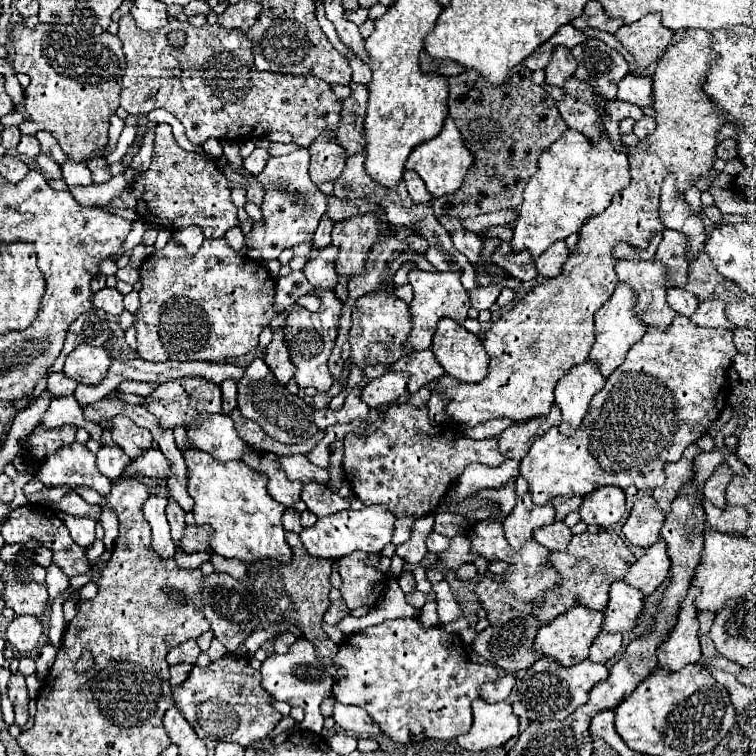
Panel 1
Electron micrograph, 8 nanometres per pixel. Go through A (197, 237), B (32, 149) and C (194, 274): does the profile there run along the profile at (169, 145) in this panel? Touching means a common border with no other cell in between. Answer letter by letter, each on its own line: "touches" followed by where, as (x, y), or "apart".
A: touches (190, 226)
B: apart
C: touches (215, 237)

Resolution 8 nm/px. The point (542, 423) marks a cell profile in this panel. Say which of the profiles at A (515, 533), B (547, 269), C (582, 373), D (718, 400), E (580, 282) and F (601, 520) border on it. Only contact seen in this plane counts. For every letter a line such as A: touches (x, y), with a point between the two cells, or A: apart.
A: apart
B: apart
C: touches (560, 413)
D: touches (535, 440)
E: touches (535, 416)
F: apart

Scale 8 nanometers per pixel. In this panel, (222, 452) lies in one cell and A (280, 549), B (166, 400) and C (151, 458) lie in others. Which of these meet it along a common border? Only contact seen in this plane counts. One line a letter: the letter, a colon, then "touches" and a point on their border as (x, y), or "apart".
A: touches (216, 458)
B: touches (202, 413)
C: apart

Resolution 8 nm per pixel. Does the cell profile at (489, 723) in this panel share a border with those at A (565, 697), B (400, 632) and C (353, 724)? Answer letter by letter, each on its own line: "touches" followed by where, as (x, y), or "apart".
A: touches (512, 710)
B: touches (472, 719)
C: apart

